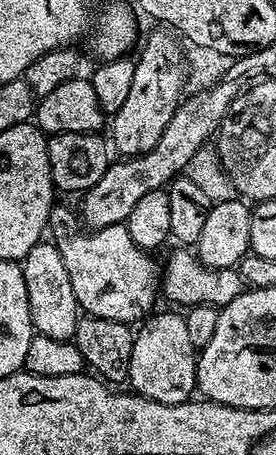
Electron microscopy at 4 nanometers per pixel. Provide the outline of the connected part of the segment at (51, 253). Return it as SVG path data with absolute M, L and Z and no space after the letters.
M48 240L39 241L19 265L27 284L27 304L34 331L51 336L51 340L70 341L77 327L79 307L75 300L75 288L71 288L71 276L67 276L67 264L63 264L61 246L52 246Z

